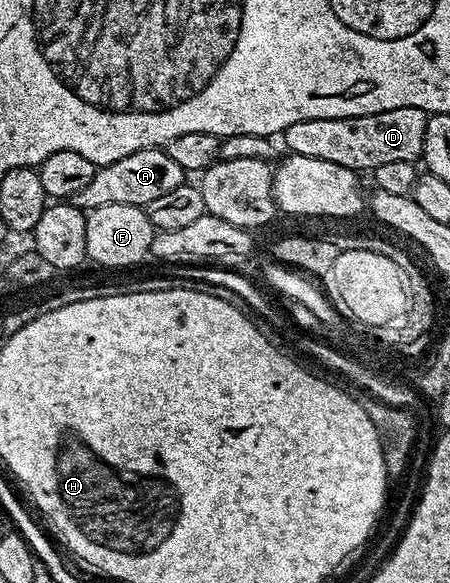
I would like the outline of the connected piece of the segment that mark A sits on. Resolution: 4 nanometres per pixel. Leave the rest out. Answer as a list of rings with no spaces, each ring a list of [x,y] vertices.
[[[163,148],[136,149],[136,153],[128,153],[128,157],[120,157],[120,161],[97,168],[92,181],[88,181],[88,185],[84,185],[84,189],[80,189],[72,201],[84,212],[100,209],[100,205],[136,205],[146,209],[152,201],[183,186],[187,179],[186,170],[177,161],[172,161]]]

